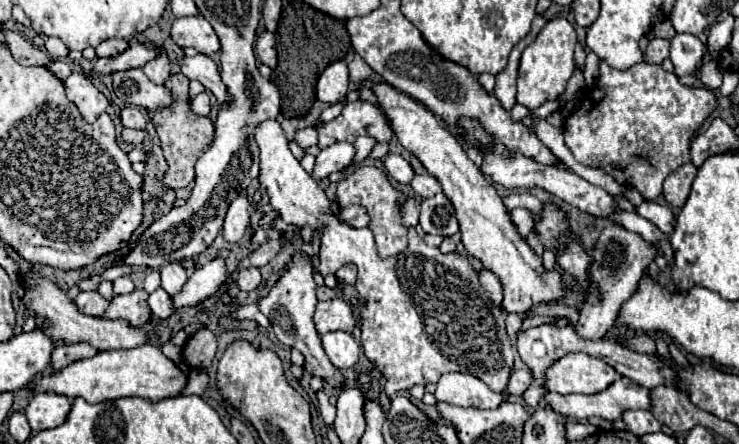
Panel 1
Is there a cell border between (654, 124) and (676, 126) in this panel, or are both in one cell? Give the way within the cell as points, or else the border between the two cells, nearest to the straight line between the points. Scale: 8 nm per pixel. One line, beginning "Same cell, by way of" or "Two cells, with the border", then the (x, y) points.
Same cell, by way of (665, 127)

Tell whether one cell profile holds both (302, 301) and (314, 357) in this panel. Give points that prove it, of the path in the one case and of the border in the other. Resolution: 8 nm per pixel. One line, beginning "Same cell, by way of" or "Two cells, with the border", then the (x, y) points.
Same cell, by way of (307, 328)

